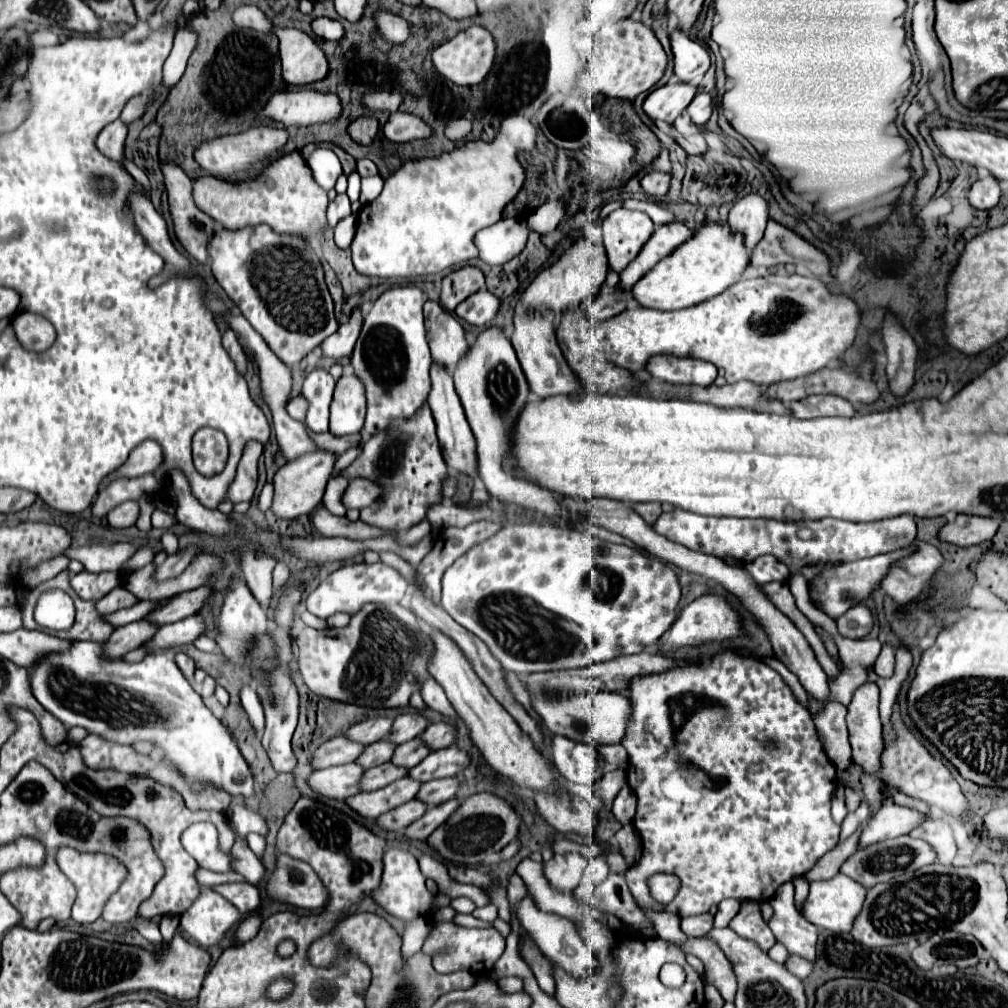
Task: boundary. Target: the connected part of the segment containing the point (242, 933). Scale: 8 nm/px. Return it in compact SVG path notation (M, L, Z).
M247 917L247 919L243 919L241 923L239 923L239 927L237 927L237 941L241 941L241 943L245 943L245 941L249 941L251 937L255 937L255 933L259 931L259 925L261 925L261 919L259 917Z

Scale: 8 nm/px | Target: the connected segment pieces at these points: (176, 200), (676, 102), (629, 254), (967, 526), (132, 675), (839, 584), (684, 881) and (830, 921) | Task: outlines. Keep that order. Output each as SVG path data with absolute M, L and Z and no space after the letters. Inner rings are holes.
M169 163L169 165L161 165L161 169L163 169L163 175L165 175L165 187L167 187L167 193L169 193L169 207L171 207L171 215L173 215L175 235L177 235L179 243L183 245L183 249L193 259L197 259L199 263L207 263L207 259L209 259L207 245L217 231L217 223L195 207L195 203L191 199L191 179L183 173L181 167L177 167L175 163Z
M667 83L653 89L645 103L643 111L653 121L667 121L669 125L683 113L683 109L693 101L697 89L687 83Z
M617 209L603 221L603 245L613 271L627 267L653 235L653 221L641 211Z
M957 515L953 523L947 523L939 531L939 541L947 541L951 545L959 547L971 547L979 545L983 541L989 541L997 533L999 521L989 517L973 517L973 515Z
M79 641L65 651L55 651L41 657L29 669L29 679L35 699L65 727L83 727L89 733L97 733L107 741L123 745L133 745L137 741L153 741L167 751L171 763L187 777L195 791L199 791L203 783L211 781L213 785L225 789L231 795L241 793L247 799L253 797L253 777L237 745L233 743L221 721L205 707L201 697L193 691L171 655L159 651L147 655L139 663L127 663L123 659L109 657L105 653L105 643Z
M901 549L895 553L885 553L885 555L877 555L877 557L869 557L863 561L853 561L853 563L845 563L839 565L835 569L827 569L819 579L813 581L809 595L815 603L821 605L821 611L825 611L829 617L839 617L843 615L847 609L859 605L861 601L869 599L873 595L873 591L879 589L879 581L883 581L883 573L887 573L887 569L899 561L899 557L907 557L907 553L911 553L911 549Z
M731 649L719 651L715 657L709 657L709 655L697 655L693 659L687 657L687 659L683 659L683 663L685 665L679 669L669 669L667 673L653 673L651 677L635 677L635 681L631 681L631 689L629 689L631 691L631 699L629 699L631 713L629 713L629 723L627 723L627 737L623 737L623 741L621 741L621 745L629 753L627 783L633 789L633 793L637 795L637 813L633 817L633 827L637 829L637 833L641 837L641 845L643 845L641 863L637 867L629 869L625 879L627 879L627 885L633 893L633 897L641 905L653 907L653 909L665 909L679 917L705 913L713 905L717 905L719 901L723 901L727 897L769 901L779 885L791 881L793 877L805 875L827 851L831 851L839 843L839 825L835 825L829 815L831 797L833 797L835 781L837 781L837 771L821 747L821 741L817 737L815 723L813 723L809 711L795 699L791 687L783 681L783 677L777 671L773 671L769 665L765 665L757 659L737 657ZM683 767L701 771L699 775L695 773L697 785L691 785L691 783L673 785L673 777L667 777L667 775L675 775ZM655 873L673 873L681 881L681 887L679 887L675 899L665 907L655 903L649 897L649 889L647 889L645 881L649 875L655 875Z
M837 873L835 877L827 879L827 881L811 881L809 885L809 895L807 895L807 901L803 901L803 909L801 909L801 915L817 925L817 927L823 927L827 931L833 931L833 933L847 933L851 927L853 927L853 919L855 915L861 911L861 905L863 905L863 899L865 899L865 893L867 889L859 883L855 883L851 877L843 875L843 873Z

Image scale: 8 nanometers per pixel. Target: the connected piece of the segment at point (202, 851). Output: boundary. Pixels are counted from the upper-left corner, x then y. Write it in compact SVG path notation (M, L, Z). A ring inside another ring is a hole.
M195 823L185 829L181 843L189 855L199 863L199 867L211 869L215 873L231 873L231 851L219 849L219 833L211 823Z

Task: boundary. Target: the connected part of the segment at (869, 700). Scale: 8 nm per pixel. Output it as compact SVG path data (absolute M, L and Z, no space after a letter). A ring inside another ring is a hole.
M855 691L847 707L847 729L849 743L853 747L853 761L871 775L879 769L879 755L883 749L877 693L879 691Z

